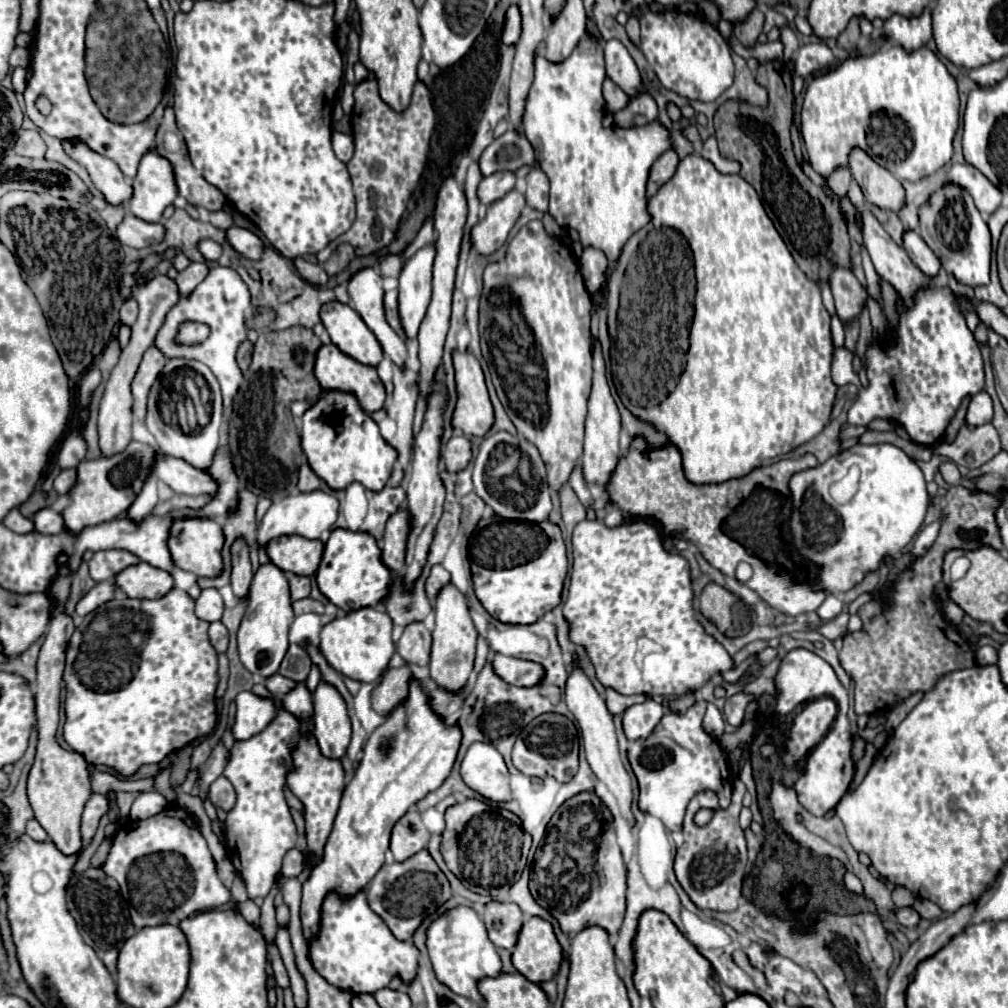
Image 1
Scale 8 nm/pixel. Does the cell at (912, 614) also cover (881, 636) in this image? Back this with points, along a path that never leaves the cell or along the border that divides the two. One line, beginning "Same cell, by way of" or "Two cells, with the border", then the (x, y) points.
Same cell, by way of (898, 630)

